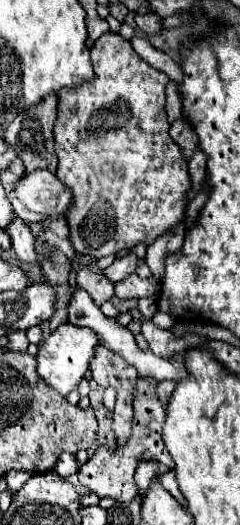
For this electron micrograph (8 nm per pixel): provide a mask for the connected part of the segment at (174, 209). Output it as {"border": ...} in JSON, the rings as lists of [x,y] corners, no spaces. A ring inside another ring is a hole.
{"border":[[[105,33],[101,35],[93,47],[91,47],[91,61],[95,67],[95,79],[89,83],[83,83],[77,89],[63,89],[59,93],[59,105],[57,105],[57,121],[55,121],[55,153],[59,157],[59,167],[57,167],[57,179],[63,181],[63,185],[67,189],[71,189],[73,199],[71,199],[71,207],[67,209],[67,225],[69,225],[69,239],[73,243],[73,249],[77,253],[89,253],[97,259],[107,257],[107,255],[115,255],[121,249],[129,249],[135,247],[137,243],[145,243],[151,245],[159,235],[165,235],[167,231],[171,231],[175,225],[179,225],[185,219],[185,207],[187,207],[187,197],[191,191],[191,175],[189,175],[189,167],[187,167],[187,159],[183,159],[183,151],[181,147],[171,139],[169,135],[169,121],[167,121],[167,113],[165,113],[165,85],[169,81],[169,77],[163,71],[157,71],[155,67],[151,67],[145,59],[141,59],[131,43],[127,39],[123,39],[119,33]]]}

